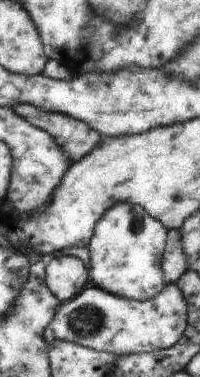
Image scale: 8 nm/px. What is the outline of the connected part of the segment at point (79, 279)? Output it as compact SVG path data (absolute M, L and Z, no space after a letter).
M59 256L46 264L46 282L63 303L77 296L88 282L88 272L78 257Z

